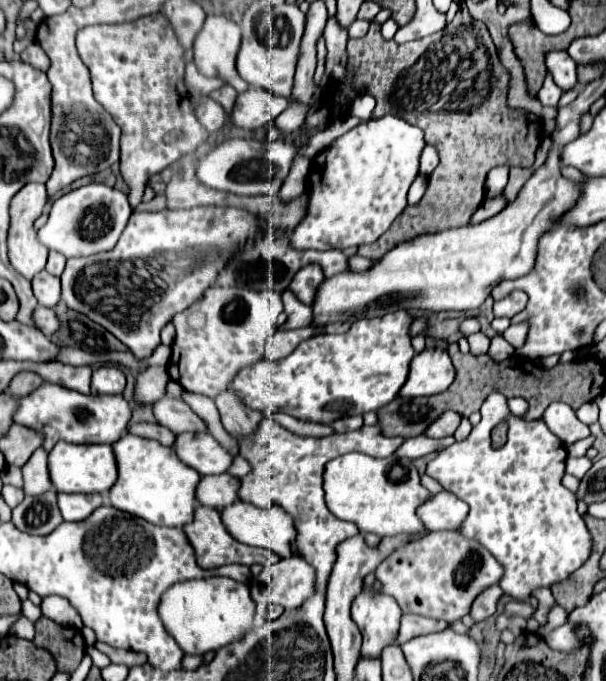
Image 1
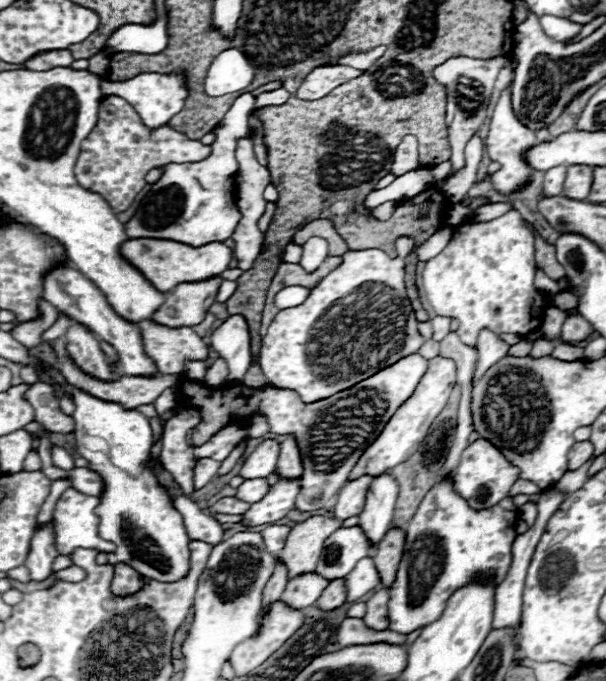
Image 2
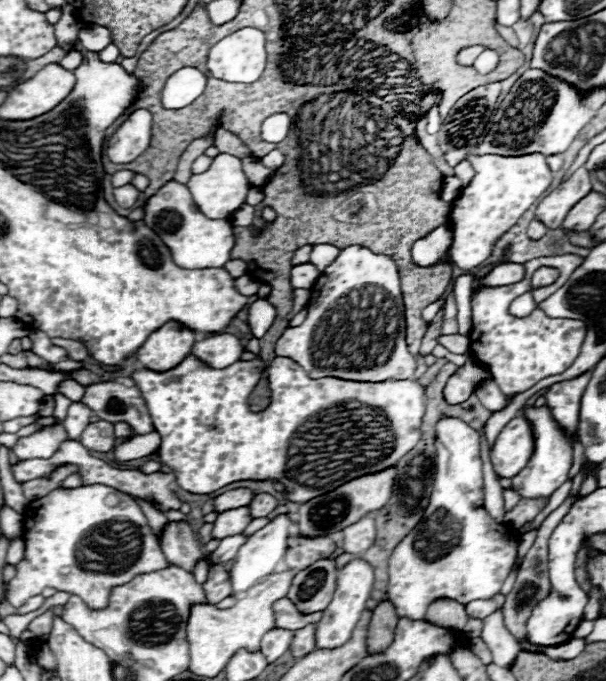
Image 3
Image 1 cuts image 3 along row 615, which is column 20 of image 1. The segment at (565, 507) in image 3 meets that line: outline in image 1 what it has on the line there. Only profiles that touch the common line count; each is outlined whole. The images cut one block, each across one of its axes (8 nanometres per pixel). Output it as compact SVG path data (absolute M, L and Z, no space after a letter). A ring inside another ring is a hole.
M56 490L42 496L26 496L12 510L12 524L32 536L46 536L62 522L64 518L56 504Z

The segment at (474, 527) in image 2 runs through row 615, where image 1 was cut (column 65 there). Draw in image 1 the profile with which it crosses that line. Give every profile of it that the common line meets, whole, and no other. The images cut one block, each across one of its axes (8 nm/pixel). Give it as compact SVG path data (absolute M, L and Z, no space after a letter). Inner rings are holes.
M20 372L10 382L10 394L14 398L28 394L26 398L18 400L18 410L14 412L12 420L14 424L22 424L34 432L40 432L44 438L42 448L46 452L50 452L60 440L72 444L114 444L118 436L126 432L132 408L122 396L86 396L74 390L66 390L62 386L42 382L44 380L38 374Z

